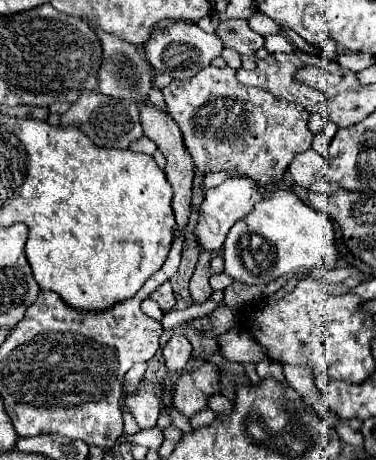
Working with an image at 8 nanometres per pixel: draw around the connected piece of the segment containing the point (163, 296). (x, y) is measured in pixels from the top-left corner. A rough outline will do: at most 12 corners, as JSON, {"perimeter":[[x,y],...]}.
{"perimeter":[[169,282],[155,290],[149,298],[169,310],[175,304]]}

